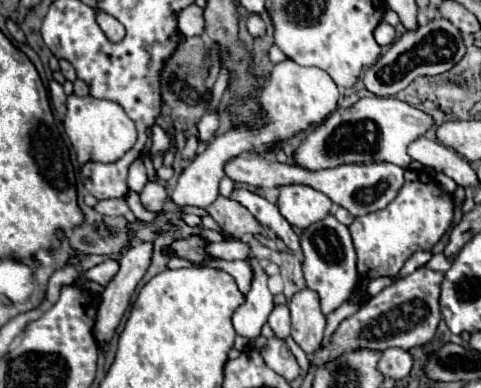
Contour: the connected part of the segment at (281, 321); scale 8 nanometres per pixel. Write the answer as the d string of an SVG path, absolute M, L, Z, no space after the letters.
M276 305L268 317L268 325L274 329L274 333L284 339L290 335L290 313L286 305Z

